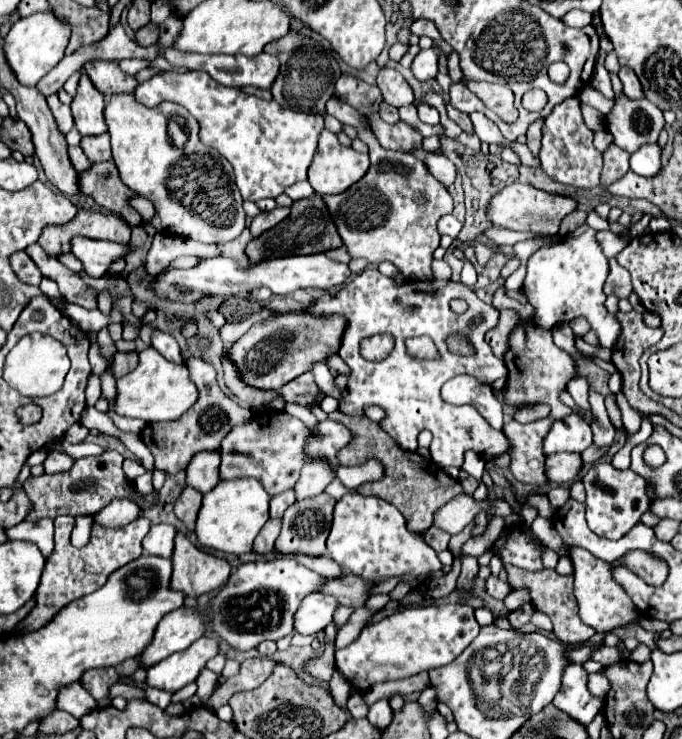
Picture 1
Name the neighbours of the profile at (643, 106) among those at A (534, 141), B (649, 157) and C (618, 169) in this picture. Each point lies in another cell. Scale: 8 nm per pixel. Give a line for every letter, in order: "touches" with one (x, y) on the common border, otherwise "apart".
A: apart
B: touches (643, 145)
C: touches (621, 147)

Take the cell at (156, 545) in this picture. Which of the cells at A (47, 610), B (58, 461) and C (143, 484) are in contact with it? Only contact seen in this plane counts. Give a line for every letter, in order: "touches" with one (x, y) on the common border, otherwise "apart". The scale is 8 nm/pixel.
A: touches (142, 539)
B: apart
C: apart

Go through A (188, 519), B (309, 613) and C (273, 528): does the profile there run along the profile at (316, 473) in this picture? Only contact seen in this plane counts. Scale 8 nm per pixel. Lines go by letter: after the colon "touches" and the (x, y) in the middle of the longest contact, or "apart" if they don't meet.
A: apart
B: apart
C: apart

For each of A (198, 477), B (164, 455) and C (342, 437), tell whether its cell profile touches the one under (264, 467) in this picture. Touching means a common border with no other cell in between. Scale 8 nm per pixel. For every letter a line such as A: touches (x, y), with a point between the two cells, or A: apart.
A: touches (219, 465)
B: touches (232, 428)
C: touches (305, 444)

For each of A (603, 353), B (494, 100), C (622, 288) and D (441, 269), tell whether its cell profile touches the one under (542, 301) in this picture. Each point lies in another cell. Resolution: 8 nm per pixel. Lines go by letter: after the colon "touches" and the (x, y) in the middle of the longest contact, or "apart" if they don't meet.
A: touches (605, 347)
B: apart
C: touches (606, 277)
D: apart

